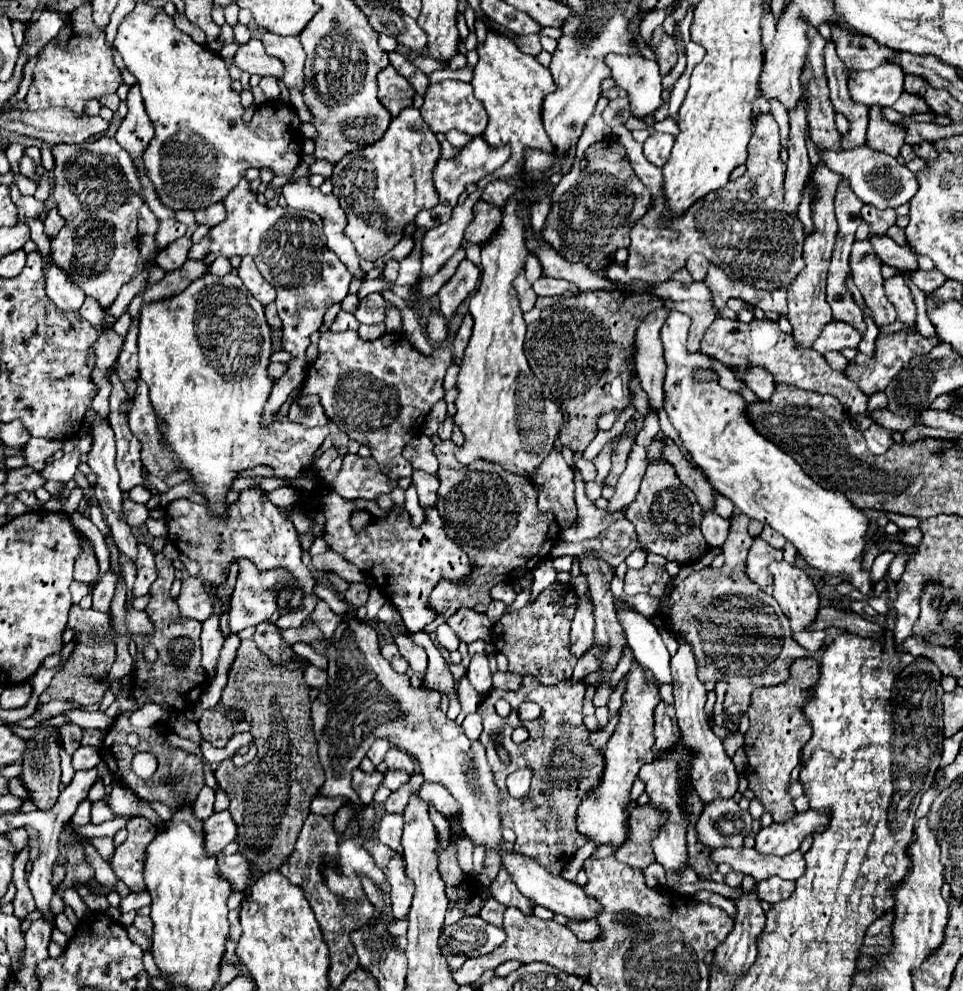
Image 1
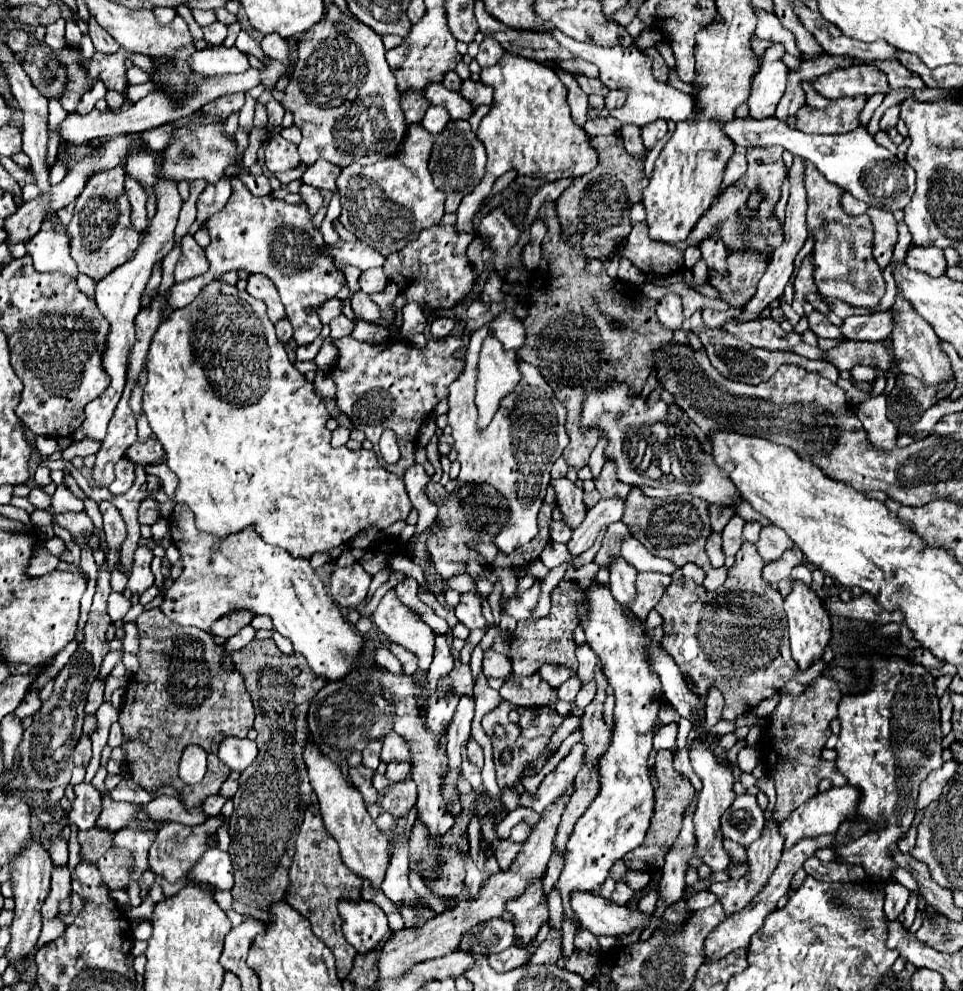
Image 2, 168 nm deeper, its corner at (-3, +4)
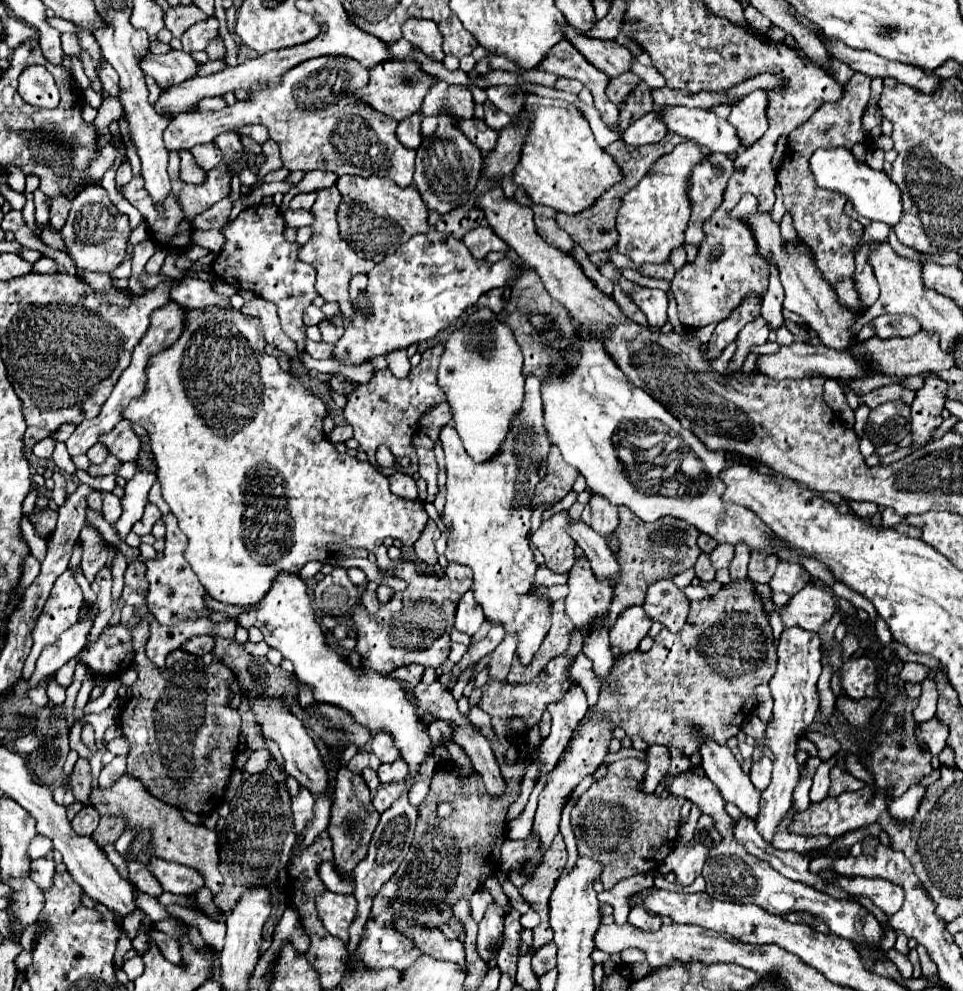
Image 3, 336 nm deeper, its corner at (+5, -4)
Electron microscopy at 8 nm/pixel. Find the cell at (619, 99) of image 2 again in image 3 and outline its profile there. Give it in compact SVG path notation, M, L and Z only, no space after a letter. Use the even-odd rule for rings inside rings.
M631 71L619 75L617 79L611 79L609 87L607 87L609 101L613 101L617 107L621 107L623 101L625 101L625 97L633 91L633 85L639 85L639 83L641 83L641 77L637 77Z

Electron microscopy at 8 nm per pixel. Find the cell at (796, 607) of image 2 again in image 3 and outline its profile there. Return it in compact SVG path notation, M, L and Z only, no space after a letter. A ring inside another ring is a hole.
M785 629L777 641L777 671L769 681L773 695L773 719L765 731L765 745L773 751L773 779L771 785L761 793L761 813L757 817L757 831L771 843L773 833L781 817L789 811L793 801L793 789L799 781L799 763L795 761L797 741L813 725L819 709L817 679L821 675L821 639L817 633L805 629Z

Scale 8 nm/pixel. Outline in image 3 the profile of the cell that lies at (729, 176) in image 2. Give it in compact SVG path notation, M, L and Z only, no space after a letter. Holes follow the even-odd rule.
M709 153L697 169L691 171L689 201L691 201L691 219L685 231L685 241L699 245L703 241L703 223L713 215L717 205L723 201L723 191L733 173L733 161L723 153Z

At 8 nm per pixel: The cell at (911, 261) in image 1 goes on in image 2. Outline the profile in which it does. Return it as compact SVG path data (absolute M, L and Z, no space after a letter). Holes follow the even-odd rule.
M911 247L907 251L905 265L911 267L911 269L917 269L917 271L923 271L923 273L927 273L931 277L939 277L939 275L945 275L947 261L945 261L941 249L935 249L935 247Z

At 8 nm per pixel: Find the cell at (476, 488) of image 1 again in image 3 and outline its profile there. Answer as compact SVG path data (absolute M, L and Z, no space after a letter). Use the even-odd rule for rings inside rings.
M429 519L425 531L421 533L419 541L415 543L415 553L417 557L427 563L427 565L435 565L437 563L437 553L435 553L435 541L439 539L439 529L437 529L437 523Z

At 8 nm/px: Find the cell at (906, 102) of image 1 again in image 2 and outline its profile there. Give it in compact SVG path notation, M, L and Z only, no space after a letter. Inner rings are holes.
M899 105L889 107L881 117L881 131L887 131L889 127L895 127L899 121Z

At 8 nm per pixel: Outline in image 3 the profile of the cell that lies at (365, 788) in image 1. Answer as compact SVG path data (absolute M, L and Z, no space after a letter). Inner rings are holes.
M341 767L337 773L335 783L335 795L333 795L333 807L331 807L331 819L329 821L329 837L333 841L333 863L341 877L351 877L355 865L367 855L367 845L371 843L375 825L379 823L379 813L371 805L367 783L361 775L351 773L347 767Z

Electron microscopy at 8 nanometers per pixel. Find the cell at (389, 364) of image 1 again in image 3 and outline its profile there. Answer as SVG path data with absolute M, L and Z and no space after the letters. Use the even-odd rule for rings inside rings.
M435 345L423 353L423 359L417 367L411 369L411 375L407 379L397 379L389 369L385 371L375 371L373 379L365 385L359 385L355 393L347 395L347 405L345 405L345 421L353 427L355 439L359 441L361 449L367 453L369 463L379 469L383 475L391 475L393 471L405 471L409 475L415 473L415 461L417 453L415 447L411 445L413 435L417 433L417 419L427 411L429 407L437 405L443 401L441 387L437 385L437 365L439 357L443 353L441 345ZM379 445L387 445L389 451L395 455L395 459L407 457L411 461L411 467L401 469L395 465L395 469L381 469L379 463L375 461L375 451Z

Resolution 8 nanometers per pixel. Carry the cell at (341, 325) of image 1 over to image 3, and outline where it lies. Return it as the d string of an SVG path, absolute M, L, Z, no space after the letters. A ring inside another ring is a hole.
M325 319L323 323L319 323L317 327L321 329L321 335L323 335L325 343L335 343L343 335L343 331L345 331L343 325L333 325L329 319Z

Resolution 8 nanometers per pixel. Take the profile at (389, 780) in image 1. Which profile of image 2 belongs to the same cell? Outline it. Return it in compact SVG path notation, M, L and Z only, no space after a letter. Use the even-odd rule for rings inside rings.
M393 761L387 765L387 779L393 781L393 783L399 783L399 781L405 781L411 773L411 765L407 763L401 763L401 761Z

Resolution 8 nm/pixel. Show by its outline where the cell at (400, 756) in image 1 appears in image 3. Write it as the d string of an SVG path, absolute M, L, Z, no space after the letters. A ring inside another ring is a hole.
M375 733L371 739L371 751L381 759L381 763L393 763L399 759L399 749L395 749L395 743L387 733Z

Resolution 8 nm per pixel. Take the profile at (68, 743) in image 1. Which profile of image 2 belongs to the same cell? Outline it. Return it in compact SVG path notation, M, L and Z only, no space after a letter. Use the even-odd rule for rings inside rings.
M81 735L79 745L73 749L73 763L75 765L87 765L91 759L91 739L87 735Z

